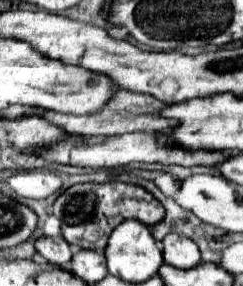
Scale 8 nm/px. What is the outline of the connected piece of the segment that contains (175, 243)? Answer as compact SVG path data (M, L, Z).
M168 234L164 240L164 262L174 268L194 268L200 264L200 250L196 242L190 238L184 238L180 234Z

